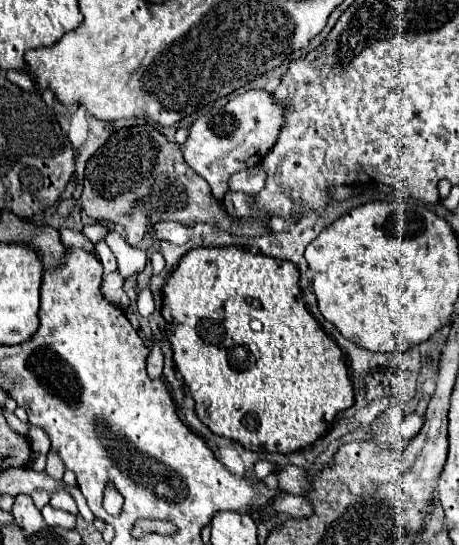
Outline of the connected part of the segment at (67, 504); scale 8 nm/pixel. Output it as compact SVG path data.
M56 492L56 494L52 494L50 497L50 504L56 506L56 508L62 508L62 510L66 510L66 512L72 512L74 516L78 516L76 502L74 502L72 496L66 494L66 492Z

